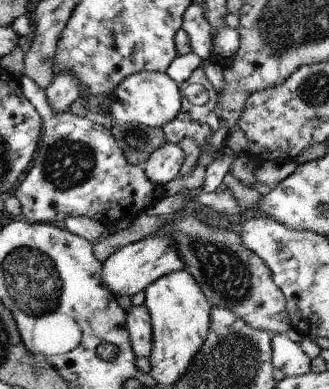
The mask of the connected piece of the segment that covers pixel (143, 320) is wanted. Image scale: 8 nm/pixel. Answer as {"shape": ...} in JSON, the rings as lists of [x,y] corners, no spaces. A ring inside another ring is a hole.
{"shape":[[[143,303],[132,305],[128,311],[128,330],[131,331],[132,348],[138,360],[147,362],[151,356],[154,342],[154,323],[151,321],[150,311]]]}

